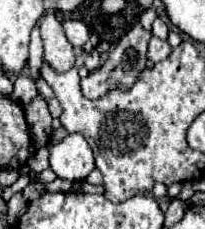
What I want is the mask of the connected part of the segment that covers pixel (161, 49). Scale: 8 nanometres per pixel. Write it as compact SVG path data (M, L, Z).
M156 36L150 38L148 58L150 58L152 62L162 62L162 60L166 60L166 58L170 56L170 52L172 52L172 48L170 48L170 44L168 44L166 40L160 40L160 38L156 38Z

